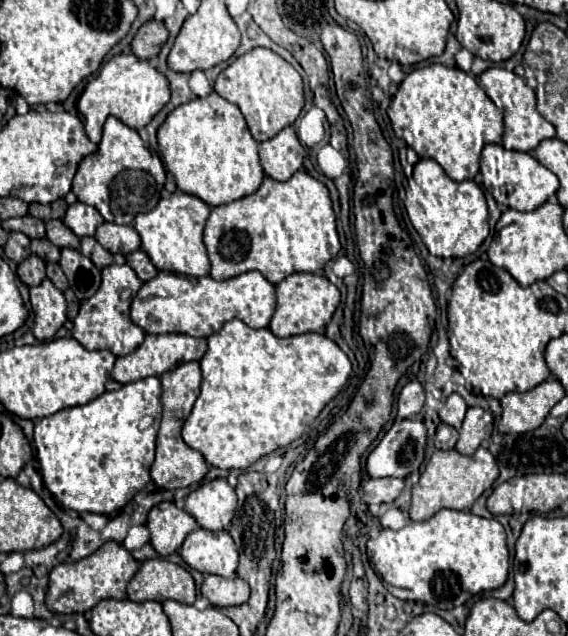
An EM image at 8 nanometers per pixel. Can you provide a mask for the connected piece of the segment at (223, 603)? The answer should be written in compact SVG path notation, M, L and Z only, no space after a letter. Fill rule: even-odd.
M207 575L201 585L201 593L215 607L233 607L249 599L249 585L239 577L225 579L219 575Z

